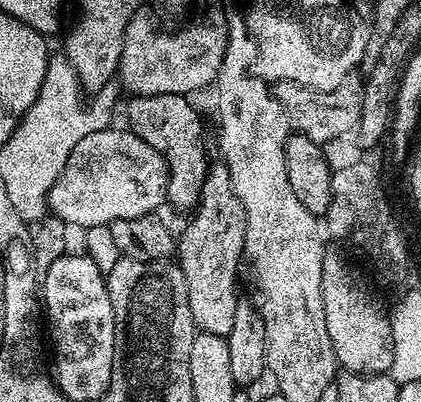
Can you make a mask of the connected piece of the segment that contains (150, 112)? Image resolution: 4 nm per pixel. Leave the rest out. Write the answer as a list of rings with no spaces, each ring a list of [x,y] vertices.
[[[137,95],[129,100],[127,129],[146,141],[147,145],[152,145],[168,166],[167,202],[176,207],[195,208],[200,202],[200,190],[208,175],[210,158],[208,159],[208,151],[204,148],[204,123],[200,120],[199,113],[192,108],[193,100],[187,95]]]

